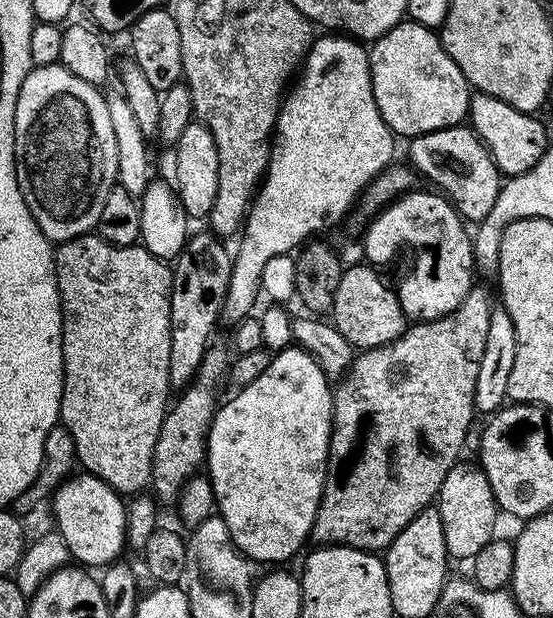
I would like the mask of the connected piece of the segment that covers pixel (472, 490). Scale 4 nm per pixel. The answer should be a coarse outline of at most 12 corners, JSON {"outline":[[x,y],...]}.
{"outline":[[454,464],[436,507],[451,559],[495,537],[500,509],[479,465]]}

